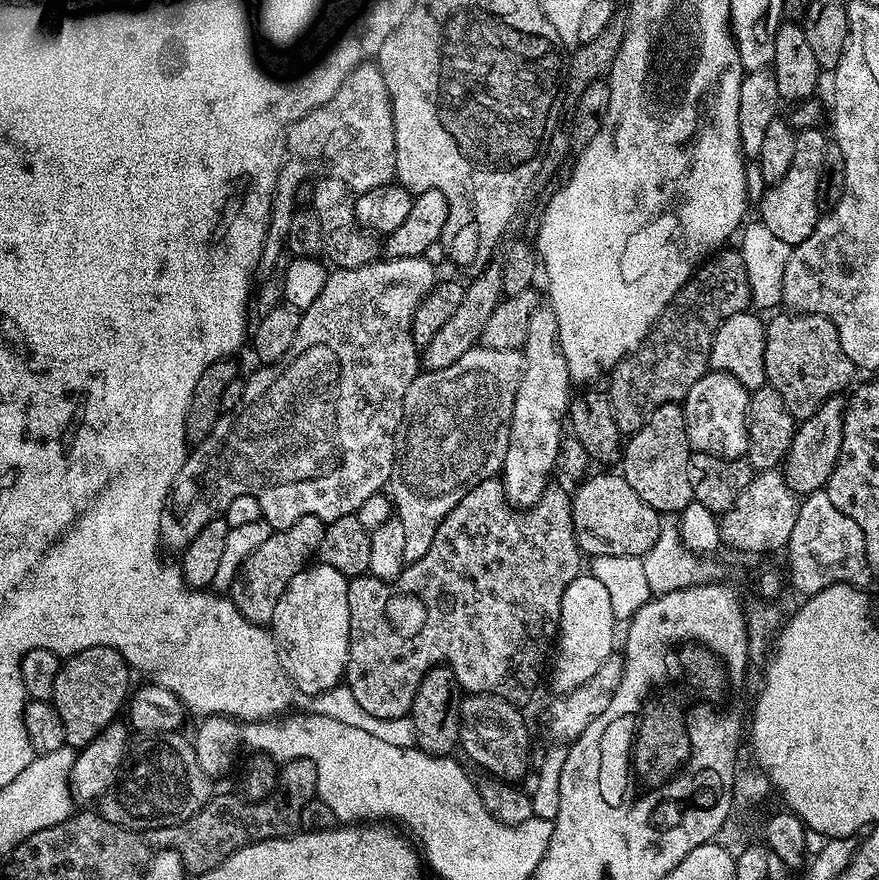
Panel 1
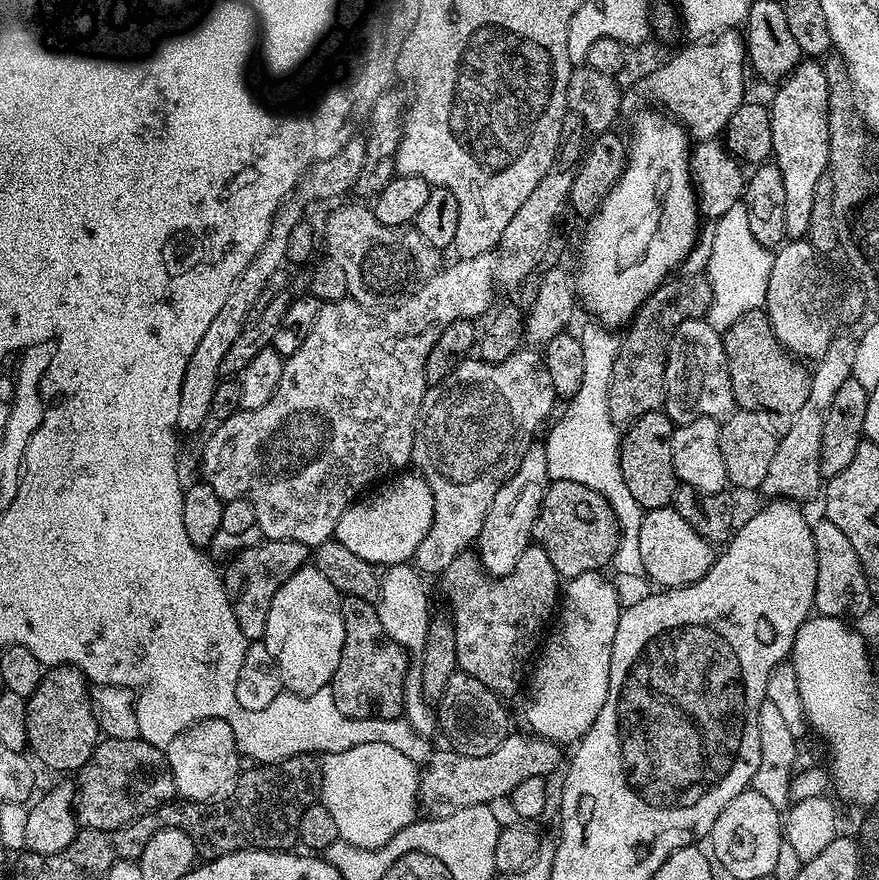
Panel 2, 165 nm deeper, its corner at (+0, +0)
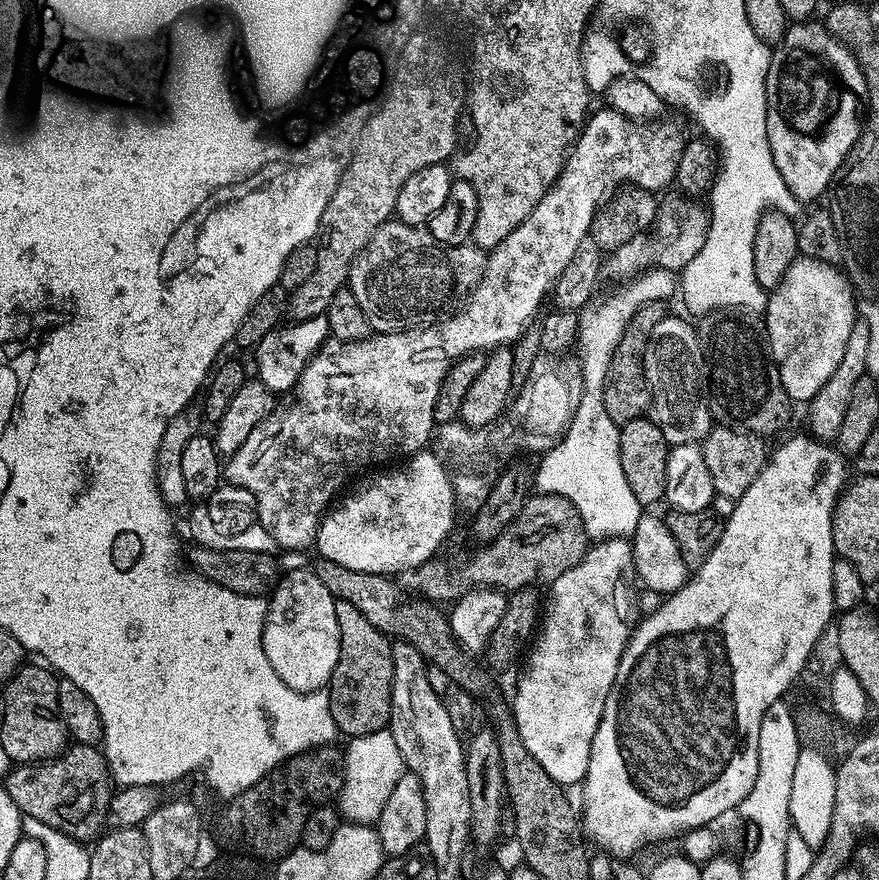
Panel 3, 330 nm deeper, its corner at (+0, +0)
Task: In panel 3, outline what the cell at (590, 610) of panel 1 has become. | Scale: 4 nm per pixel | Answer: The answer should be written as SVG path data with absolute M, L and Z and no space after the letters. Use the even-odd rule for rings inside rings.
M624 538L593 543L578 566L570 566L566 574L552 581L550 591L542 612L542 627L527 653L528 665L516 684L516 697L511 697L510 703L518 734L522 734L526 750L534 754L542 770L546 770L554 782L579 785L588 772L594 734L634 627L632 612L634 616L638 608L638 579L631 543Z

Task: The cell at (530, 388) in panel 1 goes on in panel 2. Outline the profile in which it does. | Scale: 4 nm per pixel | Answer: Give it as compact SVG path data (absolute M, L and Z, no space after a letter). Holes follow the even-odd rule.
M533 446L522 458L518 470L494 494L494 502L490 502L490 510L486 510L486 522L482 522L482 530L478 541L480 565L490 576L509 576L522 554L533 543L536 531L538 510L542 506L542 498L549 486L546 470L546 454L543 447Z

